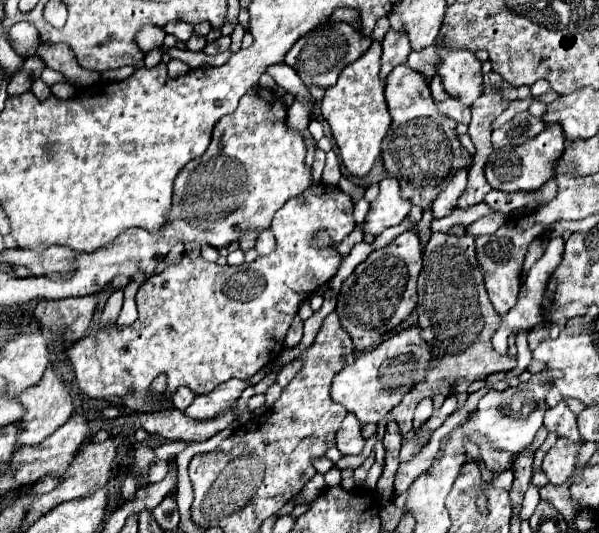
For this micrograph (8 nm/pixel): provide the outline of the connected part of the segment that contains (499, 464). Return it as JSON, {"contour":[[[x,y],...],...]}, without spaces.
{"contour":[[[480,440],[478,444],[480,448],[480,456],[482,460],[486,462],[486,466],[494,472],[504,472],[510,468],[512,464],[512,454],[510,452],[500,452],[500,450],[494,450],[492,444],[488,444],[488,440]]]}

